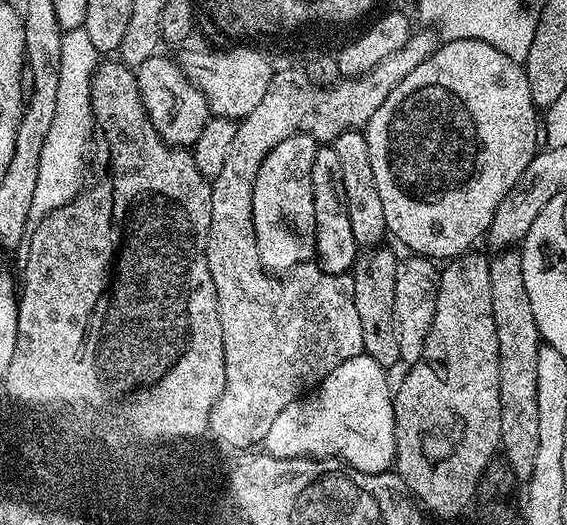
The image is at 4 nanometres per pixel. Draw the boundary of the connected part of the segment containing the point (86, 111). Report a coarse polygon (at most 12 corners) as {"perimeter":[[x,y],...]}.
{"perimeter":[[84,28],[62,34],[58,110],[33,213],[83,189],[100,53]]}

